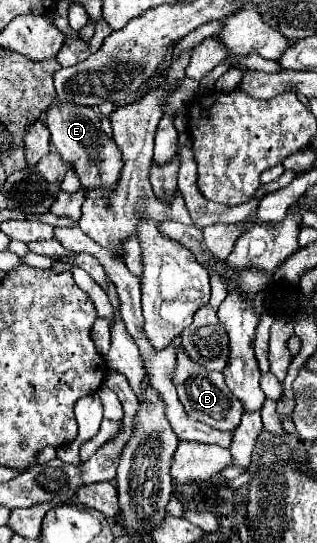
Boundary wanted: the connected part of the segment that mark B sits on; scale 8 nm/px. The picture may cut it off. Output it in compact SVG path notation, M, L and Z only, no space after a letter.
M175 337L171 341L171 345L177 351L177 365L175 365L175 371L173 371L173 383L177 387L179 401L183 403L187 415L197 419L197 421L203 421L203 423L207 423L211 427L217 427L219 431L233 431L241 421L243 405L239 403L239 399L235 399L235 395L231 395L229 387L225 385L223 373L207 371L199 363L191 361L189 355L181 347L181 337Z

